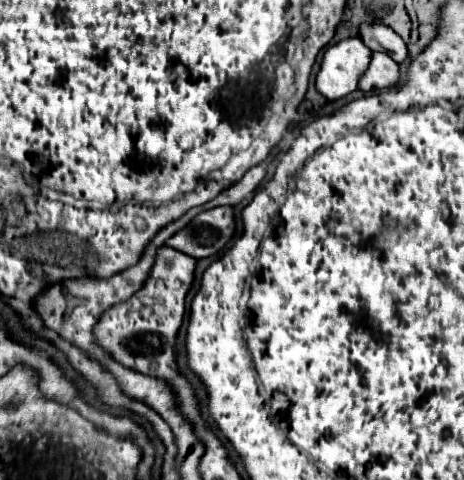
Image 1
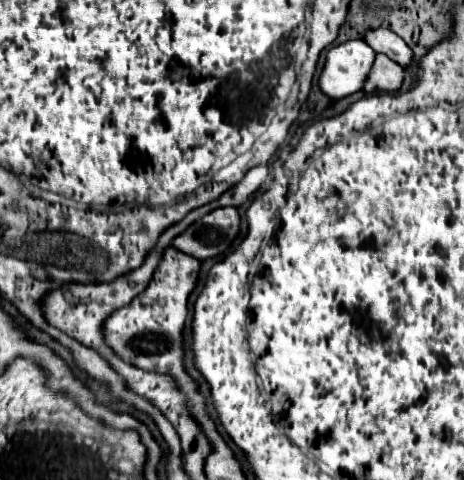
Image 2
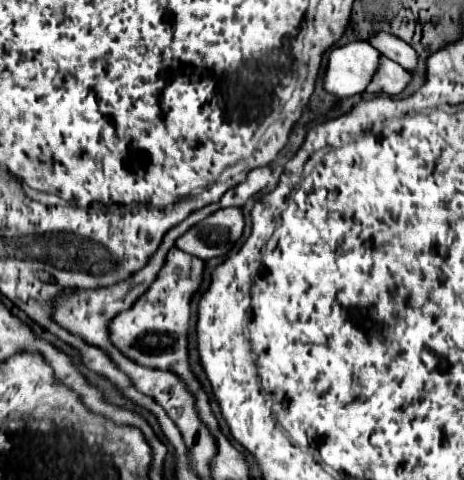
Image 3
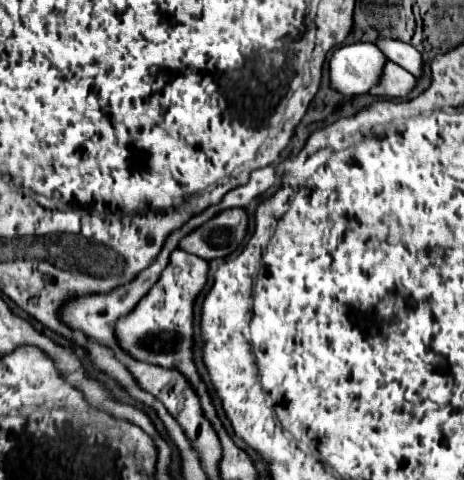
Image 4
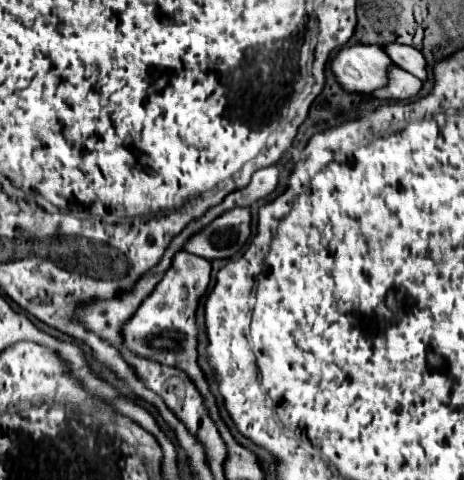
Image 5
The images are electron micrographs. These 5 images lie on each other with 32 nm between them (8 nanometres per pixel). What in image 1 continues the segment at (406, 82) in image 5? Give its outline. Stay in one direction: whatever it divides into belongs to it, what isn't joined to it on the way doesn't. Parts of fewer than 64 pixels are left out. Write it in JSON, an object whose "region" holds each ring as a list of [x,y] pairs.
{"region":[[[374,52],[368,72],[360,78],[362,92],[376,92],[384,88],[394,88],[400,82],[400,66],[388,56]]]}

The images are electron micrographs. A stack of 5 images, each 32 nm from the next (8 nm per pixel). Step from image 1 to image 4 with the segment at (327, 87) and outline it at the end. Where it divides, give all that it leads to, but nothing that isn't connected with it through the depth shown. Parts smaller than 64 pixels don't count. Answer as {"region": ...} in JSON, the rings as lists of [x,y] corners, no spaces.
{"region":[[[358,42],[358,44],[342,46],[330,58],[330,86],[334,86],[340,94],[346,94],[346,96],[366,94],[372,86],[380,84],[386,62],[388,58],[382,54],[380,48],[376,48],[376,44]]]}

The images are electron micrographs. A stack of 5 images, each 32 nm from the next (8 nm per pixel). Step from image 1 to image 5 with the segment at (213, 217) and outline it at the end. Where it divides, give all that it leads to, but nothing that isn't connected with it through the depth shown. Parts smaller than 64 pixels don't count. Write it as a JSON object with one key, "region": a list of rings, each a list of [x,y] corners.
{"region":[[[234,208],[216,218],[200,234],[192,236],[186,242],[186,250],[206,260],[232,258],[244,252],[244,246],[248,246],[250,240],[250,232],[252,232],[250,208]]]}

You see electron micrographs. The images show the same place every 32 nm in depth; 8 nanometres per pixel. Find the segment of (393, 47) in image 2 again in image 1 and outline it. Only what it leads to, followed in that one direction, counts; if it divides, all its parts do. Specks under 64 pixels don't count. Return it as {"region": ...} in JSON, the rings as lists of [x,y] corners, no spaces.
{"region":[[[364,24],[364,28],[360,28],[360,36],[368,48],[374,52],[386,52],[394,62],[402,64],[408,60],[406,42],[392,28],[384,24]]]}

